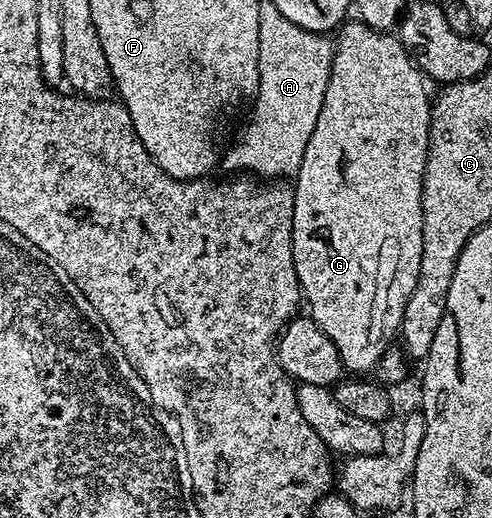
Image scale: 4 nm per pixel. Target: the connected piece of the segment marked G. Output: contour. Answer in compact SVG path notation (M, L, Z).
M348 19L343 22L337 33L337 44L335 46L335 54L333 55L333 67L329 75L329 87L325 87L325 103L321 103L321 115L317 115L317 127L313 127L313 135L309 135L309 143L305 146L305 155L301 159L301 167L293 178L293 188L295 190L295 198L293 199L293 235L291 236L291 246L293 247L293 267L297 271L297 279L302 296L305 298L305 305L309 310L309 316L319 325L321 331L329 339L333 341L333 346L339 352L339 358L343 361L344 370L353 372L355 375L367 375L367 373L378 366L379 361L392 348L394 339L400 332L403 324L403 316L405 315L405 303L409 303L409 295L413 295L413 287L417 287L417 275L421 271L421 243L423 242L423 208L421 207L421 199L423 198L423 176L425 175L425 163L427 162L427 152L429 151L429 131L431 130L431 106L432 98L427 97L427 85L424 74L421 72L418 64L413 60L412 54L406 45L399 40L398 36L392 35L387 31L380 31L369 27L363 21L358 19Z

